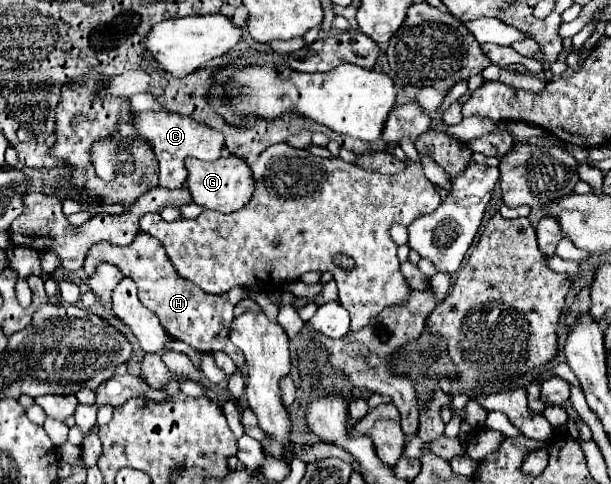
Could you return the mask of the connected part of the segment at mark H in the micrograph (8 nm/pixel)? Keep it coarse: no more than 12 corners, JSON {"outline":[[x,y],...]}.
{"outline":[[157,238],[95,244],[91,278],[107,262],[139,288],[165,332],[199,352],[243,352],[227,338],[245,288],[211,296],[169,276]]}

